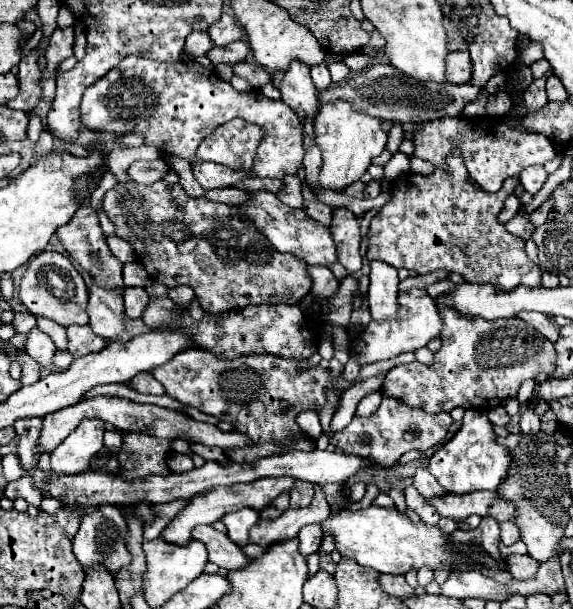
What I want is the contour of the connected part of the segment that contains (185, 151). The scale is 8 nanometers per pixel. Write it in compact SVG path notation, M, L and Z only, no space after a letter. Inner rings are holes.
M141 56L125 58L111 72L107 72L107 76L87 88L81 102L81 122L91 130L143 134L149 146L187 158L193 166L195 180L205 190L233 186L235 182L249 176L283 178L287 174L297 174L297 168L303 160L303 126L299 116L285 102L273 102L261 90L237 92L213 70L205 70L205 66L193 60L155 62ZM233 118L253 122L265 132L253 162L253 170L241 172L213 162L195 162L195 152L201 140L217 126Z

